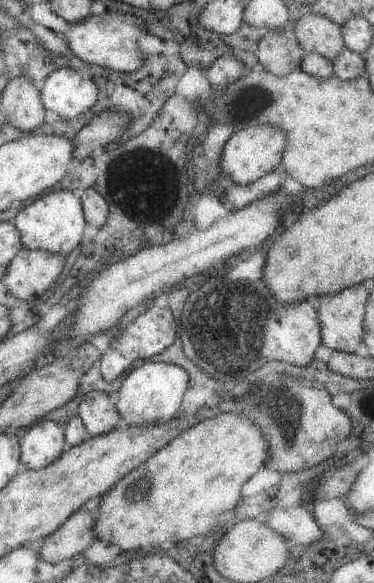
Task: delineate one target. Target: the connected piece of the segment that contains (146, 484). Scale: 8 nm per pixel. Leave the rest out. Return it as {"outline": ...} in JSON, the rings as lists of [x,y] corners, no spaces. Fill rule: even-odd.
{"outline":[[[217,414],[195,422],[112,485],[104,495],[101,495],[101,502],[95,512],[87,512],[81,506],[51,534],[43,537],[38,551],[39,560],[47,564],[57,564],[65,558],[77,559],[80,552],[91,546],[95,540],[113,544],[127,555],[134,550],[148,551],[151,546],[163,542],[175,544],[179,540],[187,540],[191,536],[209,532],[217,516],[223,510],[233,508],[235,500],[239,498],[241,484],[263,466],[265,458],[267,458],[267,444],[263,442],[259,430],[247,418],[241,418],[237,414]]]}

